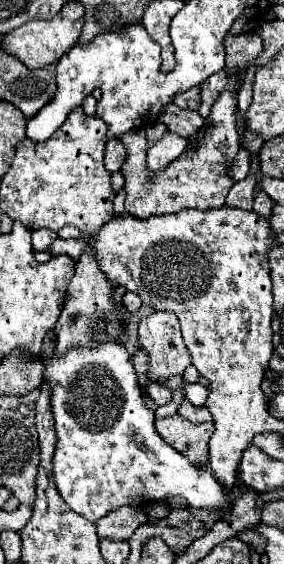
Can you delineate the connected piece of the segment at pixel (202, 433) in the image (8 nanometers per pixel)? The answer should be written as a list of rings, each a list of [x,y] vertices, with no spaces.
[[[174,414],[170,418],[158,418],[156,430],[172,448],[182,452],[194,464],[208,464],[208,460],[210,460],[208,440],[214,432],[212,422],[194,424],[182,416]]]

